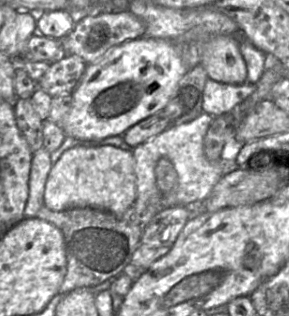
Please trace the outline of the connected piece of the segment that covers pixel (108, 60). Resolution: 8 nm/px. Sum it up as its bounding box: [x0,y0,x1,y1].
[59,37,188,140]

